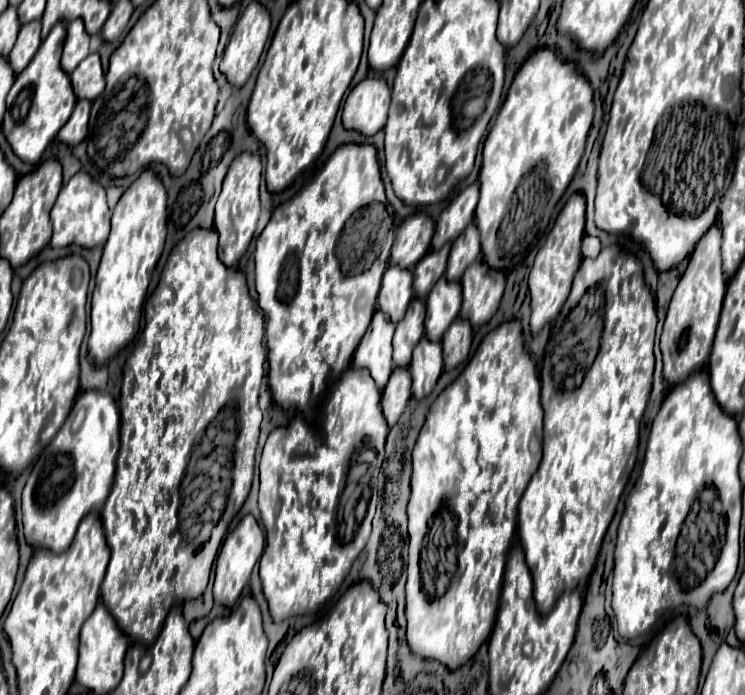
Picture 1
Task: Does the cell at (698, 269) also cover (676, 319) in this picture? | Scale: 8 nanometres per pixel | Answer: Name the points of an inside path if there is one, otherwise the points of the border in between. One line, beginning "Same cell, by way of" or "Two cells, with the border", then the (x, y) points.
Same cell, by way of (685, 303)

